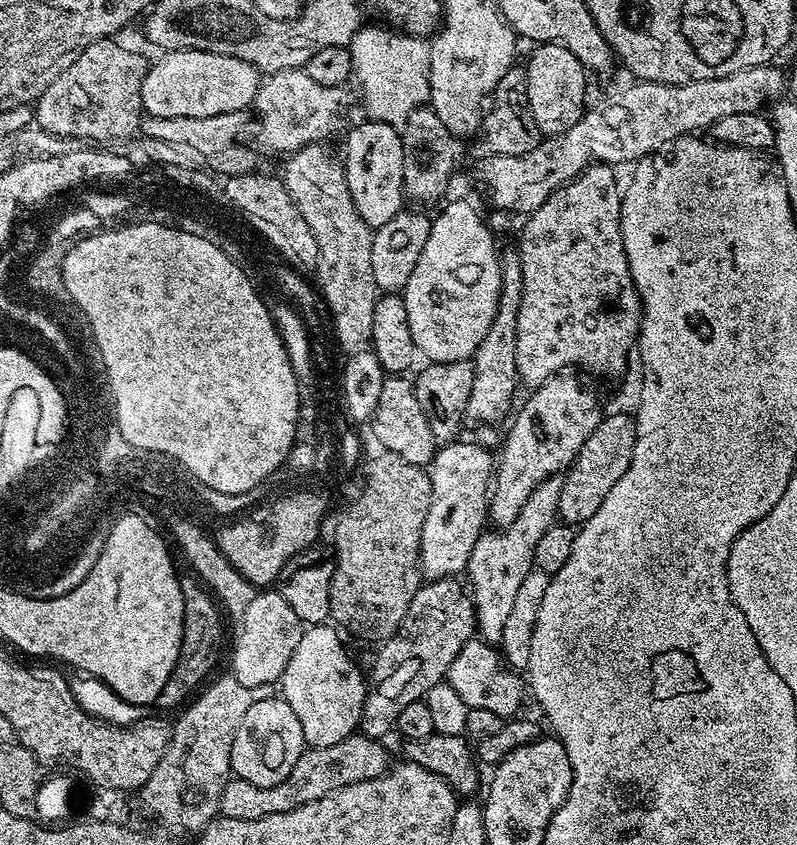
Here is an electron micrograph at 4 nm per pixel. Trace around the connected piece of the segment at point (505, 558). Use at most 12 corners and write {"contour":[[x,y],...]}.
{"contour":[[560,476],[510,526],[481,532],[467,587],[479,639],[499,645],[534,546],[558,520]]}

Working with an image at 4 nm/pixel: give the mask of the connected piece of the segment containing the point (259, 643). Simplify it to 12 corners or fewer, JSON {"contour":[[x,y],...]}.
{"contour":[[275,590],[239,613],[230,674],[275,685],[305,625]]}

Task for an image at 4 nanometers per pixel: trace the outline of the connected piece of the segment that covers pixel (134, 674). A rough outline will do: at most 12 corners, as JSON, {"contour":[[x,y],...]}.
{"contour":[[111,532],[46,658],[151,706],[178,662],[178,568]]}

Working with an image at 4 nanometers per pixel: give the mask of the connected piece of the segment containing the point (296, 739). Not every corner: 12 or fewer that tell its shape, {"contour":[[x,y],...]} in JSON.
{"contour":[[279,695],[246,710],[232,776],[278,786],[305,750]]}

